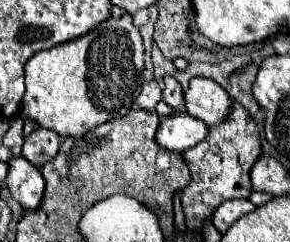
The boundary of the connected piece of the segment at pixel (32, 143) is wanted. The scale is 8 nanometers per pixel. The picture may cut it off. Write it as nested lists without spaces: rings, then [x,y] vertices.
[[[37,127],[29,137],[25,137],[23,157],[41,169],[47,161],[51,161],[57,155],[61,141],[63,139],[55,131]]]

